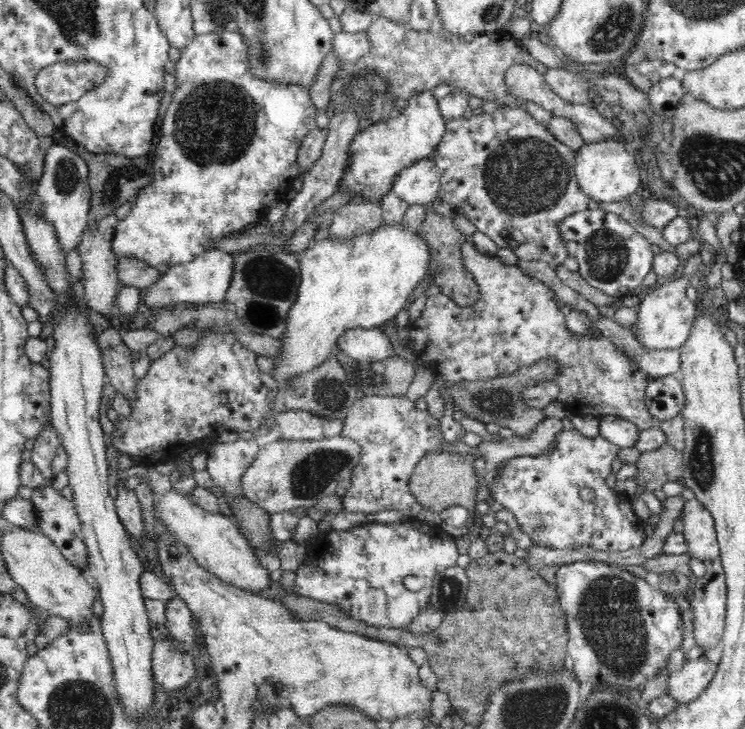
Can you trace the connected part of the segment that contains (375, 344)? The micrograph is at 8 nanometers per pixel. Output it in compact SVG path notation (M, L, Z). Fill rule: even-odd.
M354 327L337 339L337 348L358 363L375 363L398 356L391 337L378 327Z

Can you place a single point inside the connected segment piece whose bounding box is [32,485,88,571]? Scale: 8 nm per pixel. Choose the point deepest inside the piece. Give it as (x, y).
(60, 523)

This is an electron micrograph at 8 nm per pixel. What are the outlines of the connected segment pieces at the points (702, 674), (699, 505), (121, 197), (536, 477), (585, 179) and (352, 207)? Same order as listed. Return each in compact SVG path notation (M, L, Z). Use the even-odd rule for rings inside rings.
M706 656L686 660L681 667L670 673L668 693L680 704L693 702L710 686L717 672L718 663L714 664Z
M688 500L681 519L689 554L703 563L718 558L720 545L716 523L710 510L700 500Z
M56 129L51 136L53 142L64 145L66 148L79 154L88 165L89 168L89 185L92 189L92 202L90 206L89 226L95 225L100 218L114 213L118 206L124 204L135 204L138 200L138 194L144 186L148 186L150 182L154 182L154 164L152 164L151 156L139 156L138 158L130 158L116 153L91 153L86 147L74 141L70 137L64 136L62 131Z
M578 430L564 431L556 436L556 448L542 456L520 456L508 460L502 472L490 482L490 500L500 503L505 510L512 512L518 526L540 546L563 549L572 545L590 545L604 551L625 551L642 548L648 540L648 534L640 517L632 510L631 500L616 489L606 486L606 478L612 474L612 461L620 452L620 448L600 436L586 438ZM584 488L594 490L595 498L584 502L580 491Z
M615 140L584 144L577 153L574 170L577 181L580 183L580 188L592 200L596 200L606 208L612 202L620 202L620 200L630 198L638 190L638 186L642 186L634 154L630 152L626 144L620 144Z
M360 199L348 202L334 213L328 237L350 238L374 230L384 224L383 214L381 201Z

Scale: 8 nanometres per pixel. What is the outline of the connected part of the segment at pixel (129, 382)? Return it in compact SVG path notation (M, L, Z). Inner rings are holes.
M122 342L102 351L108 380L129 401L135 398L138 379L134 374L134 349Z

